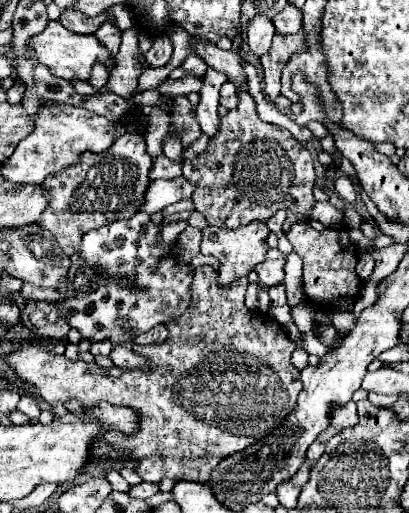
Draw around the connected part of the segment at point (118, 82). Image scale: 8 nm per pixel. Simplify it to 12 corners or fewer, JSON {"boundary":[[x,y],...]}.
{"boundary":[[122,32],[112,70],[104,88],[76,82],[78,94],[114,92],[124,100],[136,96],[142,66],[138,32]]}

